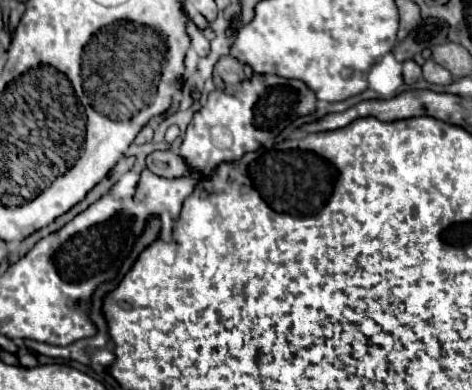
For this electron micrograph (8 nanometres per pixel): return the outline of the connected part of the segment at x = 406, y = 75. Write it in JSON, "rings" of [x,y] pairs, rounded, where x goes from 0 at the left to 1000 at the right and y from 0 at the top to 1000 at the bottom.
{"rings":[[[858,156],[854,162],[854,208],[858,218],[875,218],[892,197],[892,172],[879,156]]]}

